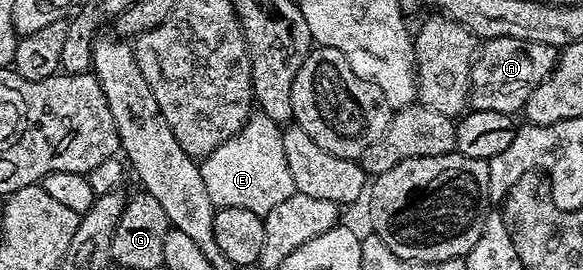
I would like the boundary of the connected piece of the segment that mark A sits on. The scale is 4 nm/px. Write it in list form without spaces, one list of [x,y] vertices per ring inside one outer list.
[[[493,38],[484,40],[471,64],[471,109],[518,114],[533,91],[555,70],[560,50],[545,43],[525,42],[523,39]]]

